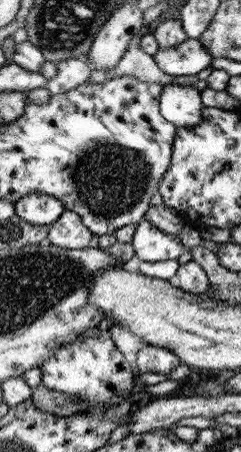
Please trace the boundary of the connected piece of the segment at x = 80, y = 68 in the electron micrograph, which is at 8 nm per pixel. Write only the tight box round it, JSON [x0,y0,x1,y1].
[46,55,93,96]

